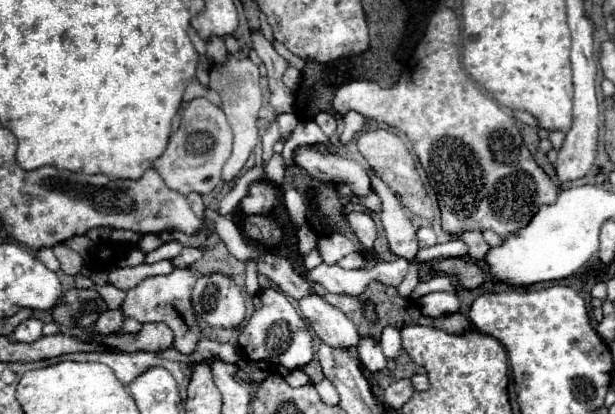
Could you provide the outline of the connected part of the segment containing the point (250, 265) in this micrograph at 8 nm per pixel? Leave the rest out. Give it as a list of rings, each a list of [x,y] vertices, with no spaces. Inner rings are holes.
[[[250,259],[246,263],[246,289],[248,293],[256,295],[260,291],[260,285],[258,285],[258,273],[256,273],[256,261]]]

